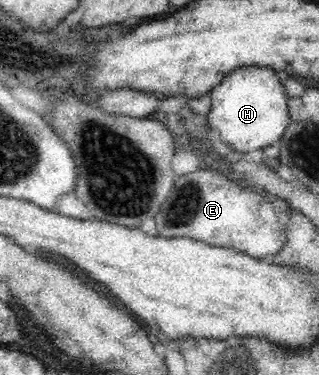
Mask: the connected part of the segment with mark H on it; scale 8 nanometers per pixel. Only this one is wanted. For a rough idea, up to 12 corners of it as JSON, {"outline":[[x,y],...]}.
{"outline":[[268,67],[211,89],[210,130],[237,153],[280,141],[288,97]]}

